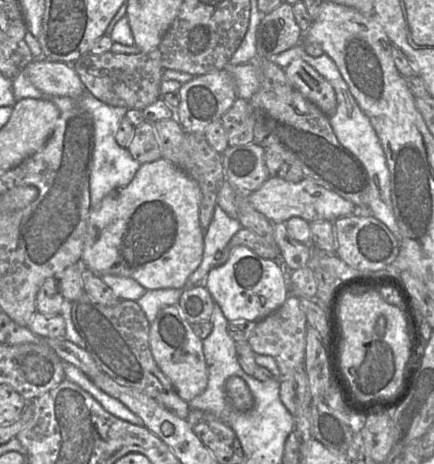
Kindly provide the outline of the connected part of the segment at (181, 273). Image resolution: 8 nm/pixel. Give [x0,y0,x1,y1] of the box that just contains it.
[82,158,203,290]

